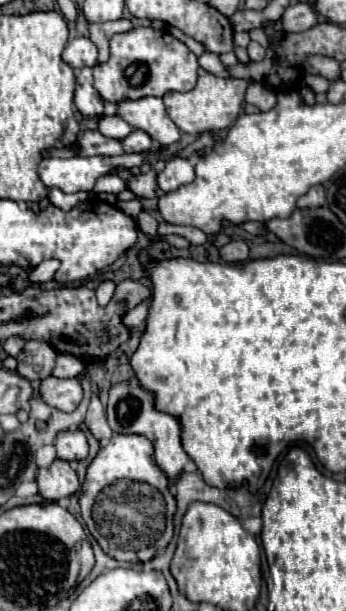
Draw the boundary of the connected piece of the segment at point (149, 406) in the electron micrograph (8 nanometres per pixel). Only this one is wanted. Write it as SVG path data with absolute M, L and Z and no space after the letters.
M128 381L128 383L118 383L110 389L108 423L114 433L136 433L136 435L144 435L146 439L150 439L154 443L156 465L168 479L174 479L184 471L184 465L188 463L188 455L180 443L180 423L176 417L156 411L152 393L142 389L140 383Z

